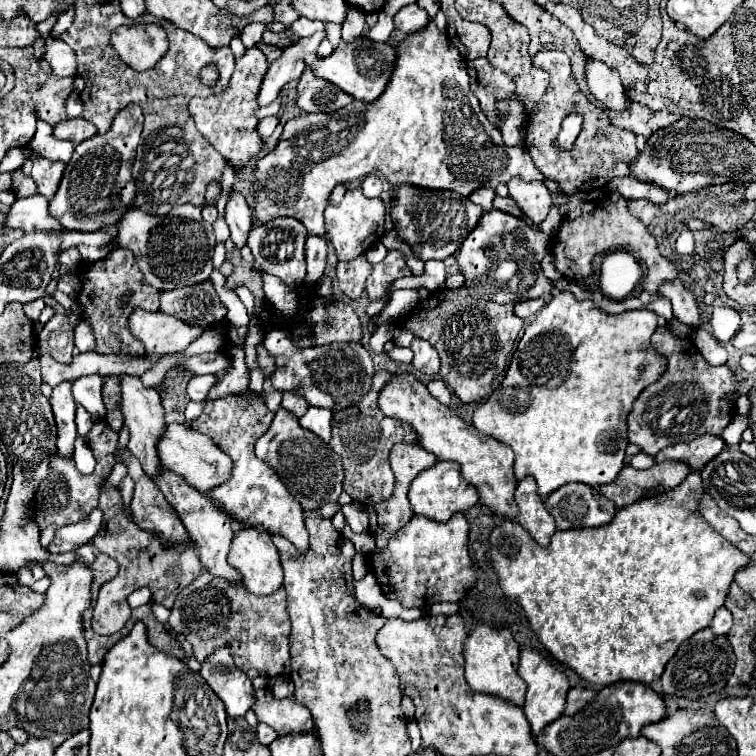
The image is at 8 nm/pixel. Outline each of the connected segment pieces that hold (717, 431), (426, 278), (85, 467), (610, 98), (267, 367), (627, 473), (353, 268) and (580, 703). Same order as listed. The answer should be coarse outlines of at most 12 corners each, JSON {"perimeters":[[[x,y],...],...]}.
{"perimeters":[[[668,326],[652,336],[664,378],[628,416],[628,440],[656,456],[734,416],[740,370],[712,366]],[[428,260],[421,277],[407,276],[390,285],[398,289],[446,288],[444,262]],[[74,442],[74,462],[80,472],[94,472],[96,460],[86,442]],[[604,62],[586,64],[590,92],[614,112],[628,108],[616,70]],[[258,346],[258,362],[266,378],[274,372],[274,358]],[[684,462],[646,470],[624,466],[600,492],[618,508],[652,490],[672,490],[688,476]],[[362,254],[338,262],[340,290],[358,300],[373,265]],[[574,686],[568,692],[566,716],[580,712],[596,698],[594,688]]]}

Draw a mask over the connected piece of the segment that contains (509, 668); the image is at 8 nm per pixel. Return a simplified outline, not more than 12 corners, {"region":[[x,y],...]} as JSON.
{"region":[[474,626],[464,676],[476,692],[524,706],[520,646],[508,628]]}

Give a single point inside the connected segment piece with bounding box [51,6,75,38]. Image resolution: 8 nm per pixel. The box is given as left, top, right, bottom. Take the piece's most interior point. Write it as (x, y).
(65, 20)

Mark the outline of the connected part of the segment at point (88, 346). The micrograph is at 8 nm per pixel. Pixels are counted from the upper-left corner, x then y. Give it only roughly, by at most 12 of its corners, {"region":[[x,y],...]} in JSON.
{"region":[[86,320],[74,328],[78,352],[94,350],[94,332]]}

